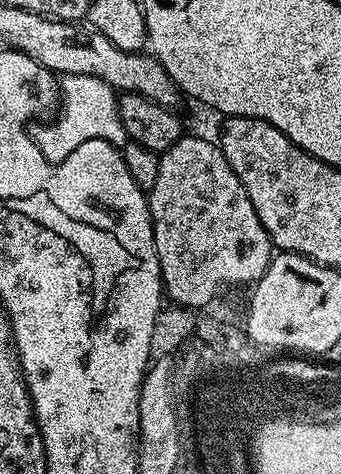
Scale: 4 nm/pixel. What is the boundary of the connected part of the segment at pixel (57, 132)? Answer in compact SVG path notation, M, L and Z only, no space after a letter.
M82 74L63 75L64 103L60 106L60 115L53 120L52 126L40 126L34 130L36 147L46 156L48 162L61 162L74 152L74 148L82 148L90 140L106 140L110 145L122 148L130 140L126 128L122 124L120 104L117 91L110 84L98 80L98 76Z

